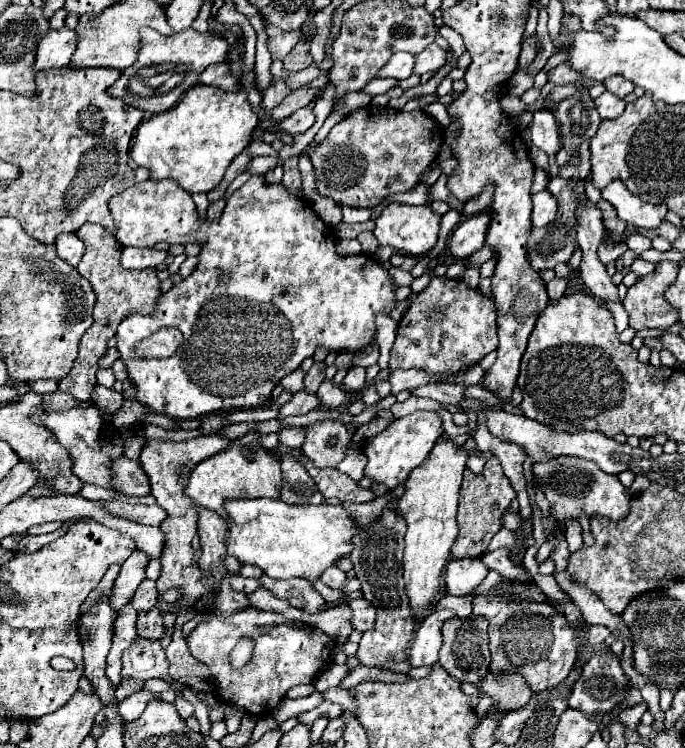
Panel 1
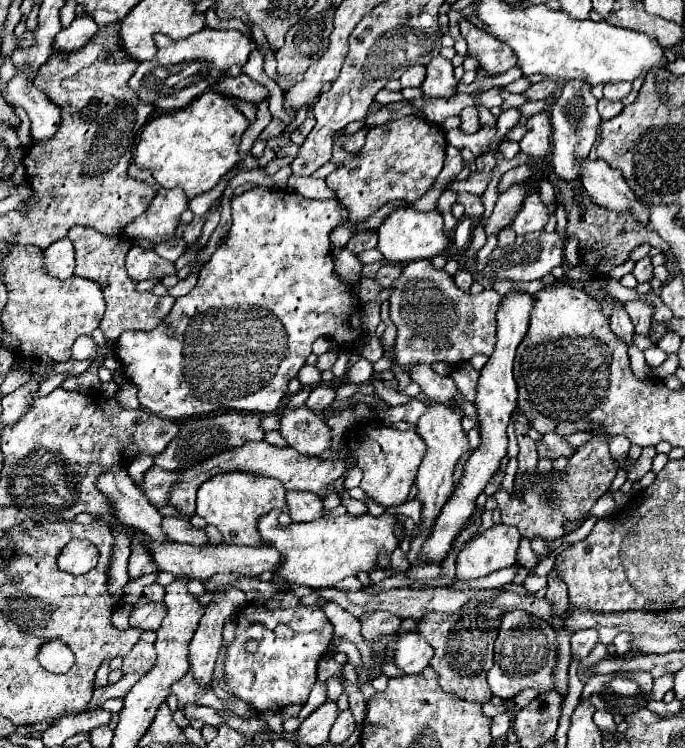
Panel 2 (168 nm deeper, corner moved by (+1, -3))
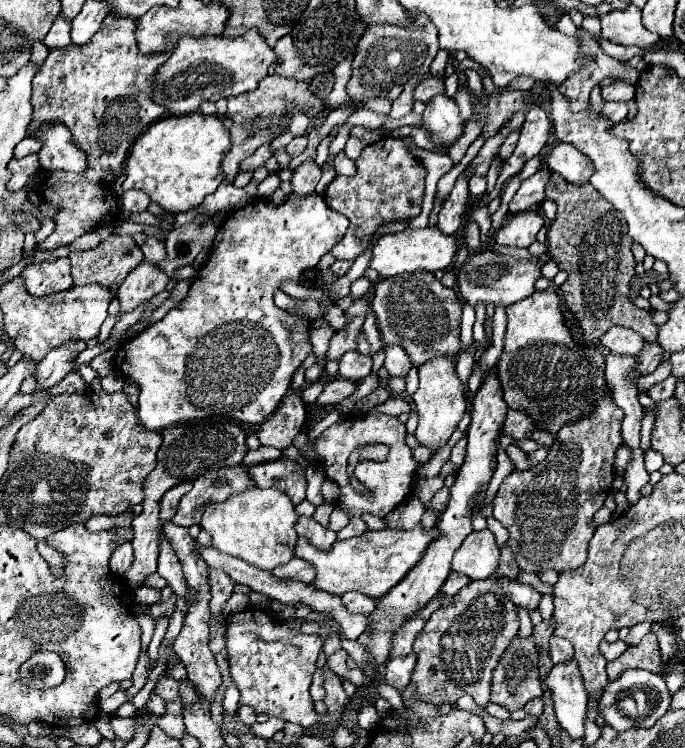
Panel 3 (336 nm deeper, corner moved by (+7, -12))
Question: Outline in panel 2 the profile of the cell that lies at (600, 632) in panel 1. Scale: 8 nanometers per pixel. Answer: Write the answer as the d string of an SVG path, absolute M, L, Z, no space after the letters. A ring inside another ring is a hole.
M585 629L585 631L573 633L571 635L571 655L579 657L579 659L589 655L597 641L599 641L599 635L595 629Z

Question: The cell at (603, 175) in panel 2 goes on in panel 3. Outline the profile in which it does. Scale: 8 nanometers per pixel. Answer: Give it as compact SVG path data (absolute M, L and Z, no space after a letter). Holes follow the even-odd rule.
M557 144L549 156L547 166L573 184L589 182L595 172L593 162L587 160L587 156L583 156L571 144Z

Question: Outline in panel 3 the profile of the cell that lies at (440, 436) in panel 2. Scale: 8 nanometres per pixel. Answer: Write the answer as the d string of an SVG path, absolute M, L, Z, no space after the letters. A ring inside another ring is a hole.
M435 358L419 366L419 388L413 394L413 402L419 414L419 426L415 430L415 438L421 446L437 454L441 448L445 448L447 440L457 430L457 424L467 408L465 388L455 374L455 358Z

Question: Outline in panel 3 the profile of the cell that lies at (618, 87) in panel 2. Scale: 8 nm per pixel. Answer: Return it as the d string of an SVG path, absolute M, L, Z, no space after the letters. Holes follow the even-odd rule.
M615 80L613 84L601 88L601 96L603 96L603 100L607 100L607 102L611 102L611 100L613 100L613 102L627 102L627 100L631 100L631 98L635 96L635 86Z

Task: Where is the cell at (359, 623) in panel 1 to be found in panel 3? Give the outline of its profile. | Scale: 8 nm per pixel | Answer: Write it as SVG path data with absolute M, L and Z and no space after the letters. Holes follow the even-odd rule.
M413 616L413 618L409 618L397 632L395 632L395 636L393 636L393 640L391 640L391 658L395 658L395 656L407 656L411 650L413 650L413 640L415 640L415 636L421 632L421 628L423 628L423 620L421 618L417 618L417 616Z

